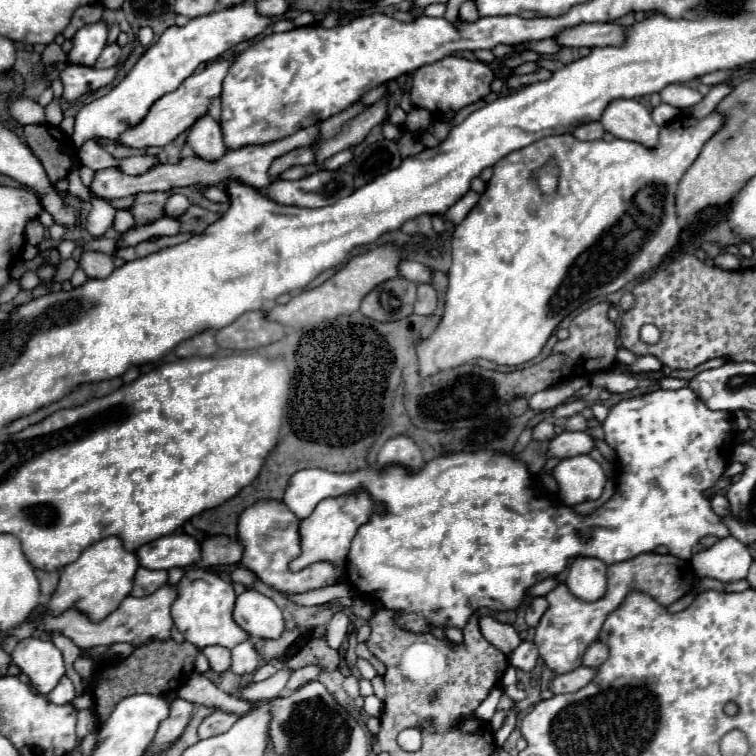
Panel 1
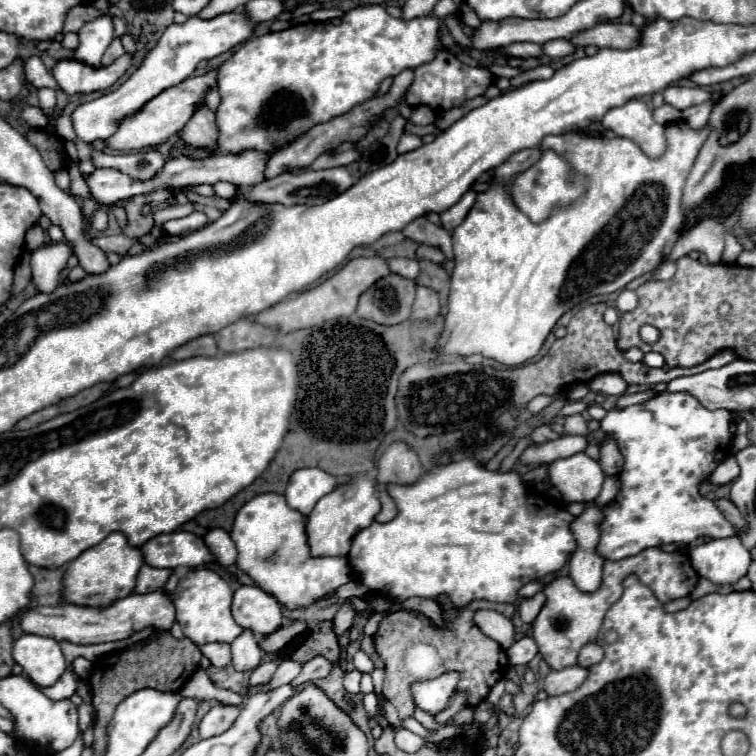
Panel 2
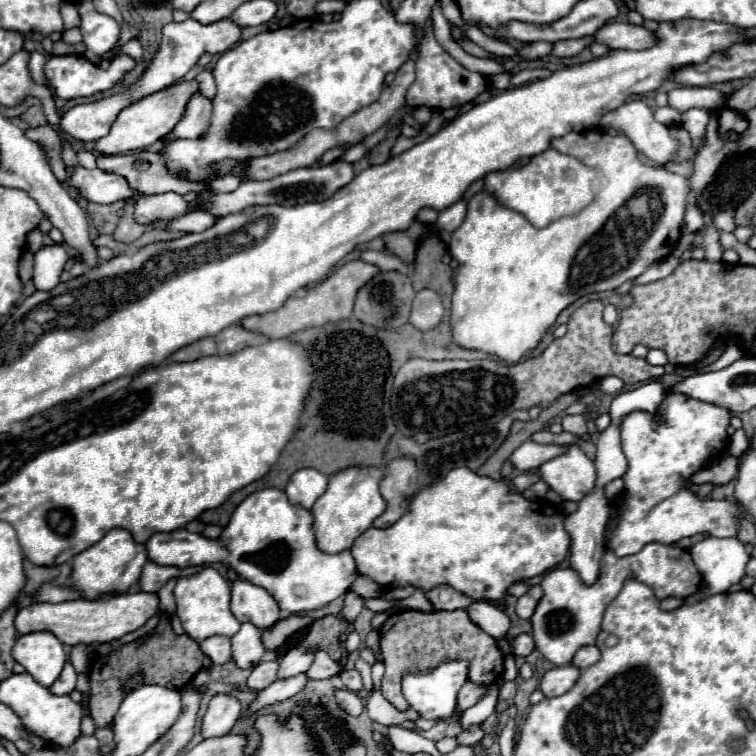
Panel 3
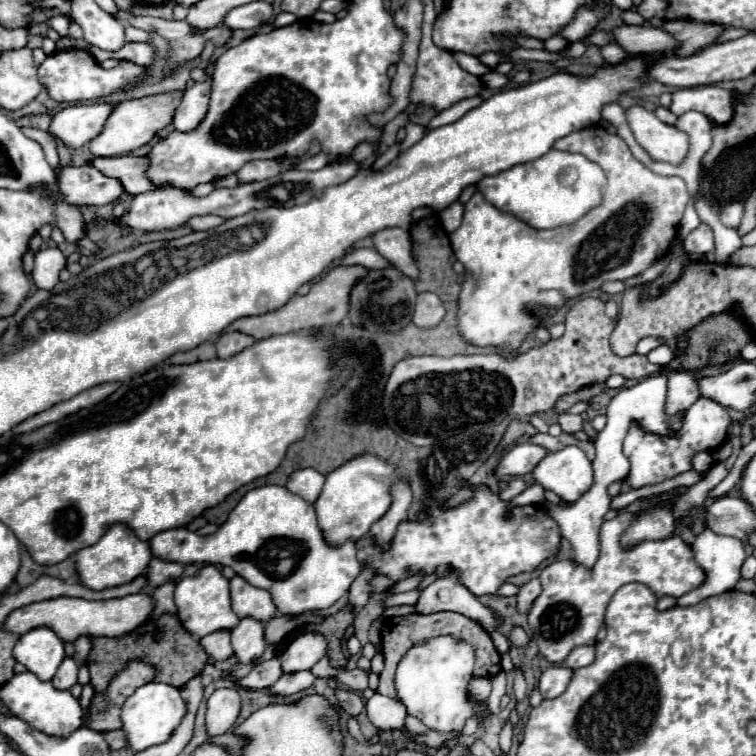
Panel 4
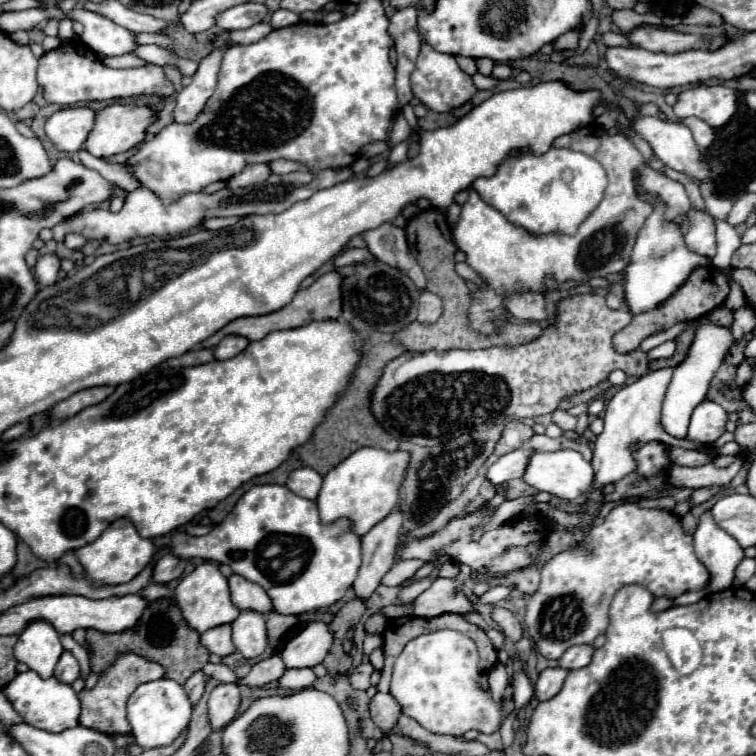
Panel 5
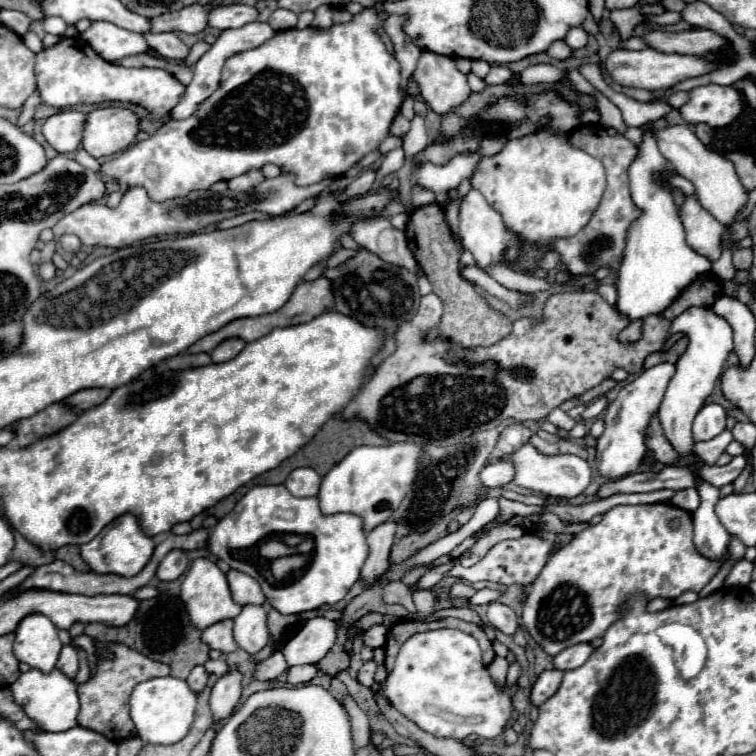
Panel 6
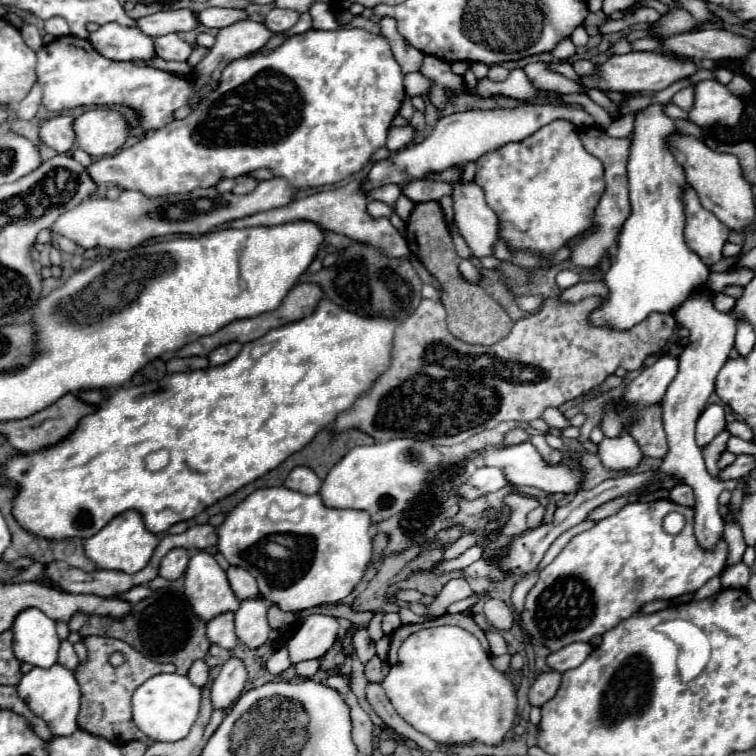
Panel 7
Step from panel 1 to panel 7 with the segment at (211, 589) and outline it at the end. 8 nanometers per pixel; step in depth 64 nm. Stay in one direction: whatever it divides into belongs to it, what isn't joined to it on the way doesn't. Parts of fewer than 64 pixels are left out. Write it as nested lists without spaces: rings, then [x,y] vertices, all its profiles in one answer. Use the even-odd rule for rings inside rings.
[[[198,552],[190,558],[184,594],[202,622],[210,622],[210,618],[216,618],[218,614],[236,612],[240,606],[240,600],[226,580],[226,572],[208,552]]]

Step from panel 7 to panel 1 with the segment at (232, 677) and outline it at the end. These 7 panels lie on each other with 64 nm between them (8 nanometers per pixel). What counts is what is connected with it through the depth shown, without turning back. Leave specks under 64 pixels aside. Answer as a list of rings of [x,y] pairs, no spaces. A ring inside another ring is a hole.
[[[216,710],[214,714],[210,714],[198,728],[198,738],[210,738],[210,736],[218,736],[224,734],[226,730],[230,730],[230,726],[236,722],[238,718],[234,714],[224,714],[220,710]]]

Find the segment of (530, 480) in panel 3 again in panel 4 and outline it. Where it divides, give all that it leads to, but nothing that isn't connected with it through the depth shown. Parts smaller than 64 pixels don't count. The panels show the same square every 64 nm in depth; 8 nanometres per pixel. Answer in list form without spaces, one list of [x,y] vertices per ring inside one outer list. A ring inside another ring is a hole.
[[[512,478],[506,486],[502,486],[500,498],[502,498],[502,500],[512,500],[512,498],[516,498],[520,492],[524,492],[524,490],[526,490],[524,478]]]

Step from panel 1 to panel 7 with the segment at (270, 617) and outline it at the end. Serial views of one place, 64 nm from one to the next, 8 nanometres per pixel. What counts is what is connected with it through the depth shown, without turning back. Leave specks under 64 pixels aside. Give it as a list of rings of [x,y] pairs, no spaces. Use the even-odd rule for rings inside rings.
[[[230,566],[226,574],[228,574],[230,588],[234,590],[238,600],[242,600],[242,598],[258,598],[260,596],[258,584],[256,584],[254,576],[248,570],[238,568],[238,566]]]

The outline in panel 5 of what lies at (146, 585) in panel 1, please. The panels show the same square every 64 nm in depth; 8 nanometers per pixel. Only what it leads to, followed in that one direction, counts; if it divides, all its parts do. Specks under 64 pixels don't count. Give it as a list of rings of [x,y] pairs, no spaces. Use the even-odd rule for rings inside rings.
[[[166,554],[162,556],[156,564],[154,564],[154,574],[152,574],[152,582],[158,582],[158,584],[168,584],[176,578],[182,576],[186,568],[186,560],[174,556],[174,554]]]

